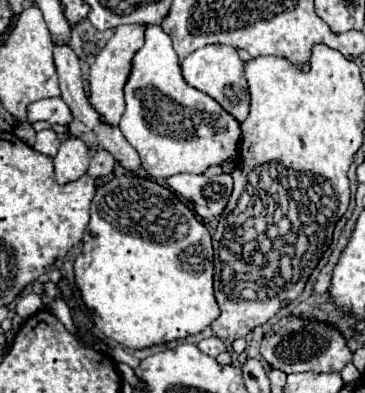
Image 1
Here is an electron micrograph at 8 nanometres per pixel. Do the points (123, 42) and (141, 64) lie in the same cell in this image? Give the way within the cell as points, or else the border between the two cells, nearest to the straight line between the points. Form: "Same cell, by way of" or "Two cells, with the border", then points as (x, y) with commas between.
Two cells, with the border (118, 126), (125, 111), (123, 88), (130, 76), (130, 65), (132, 64), (134, 53), (144, 44), (145, 26)

